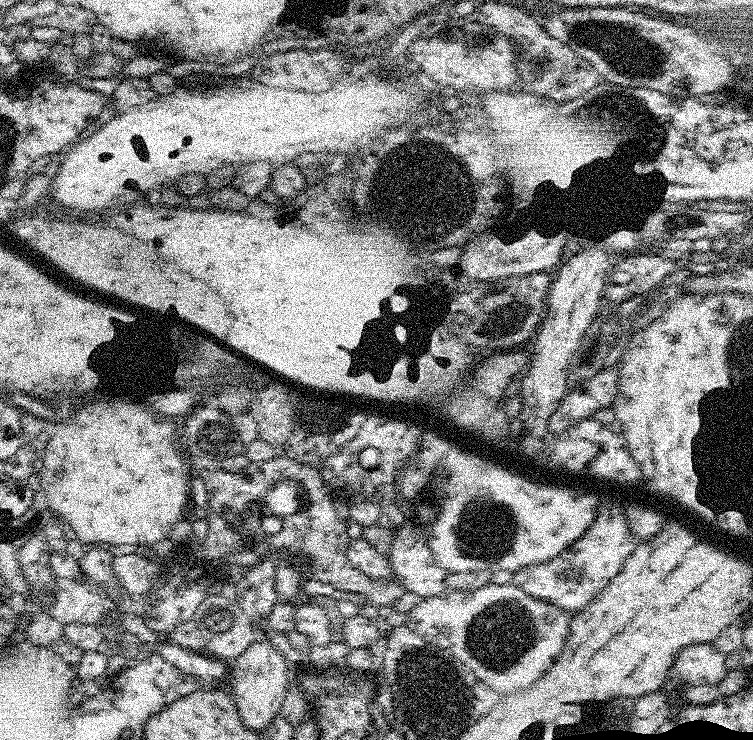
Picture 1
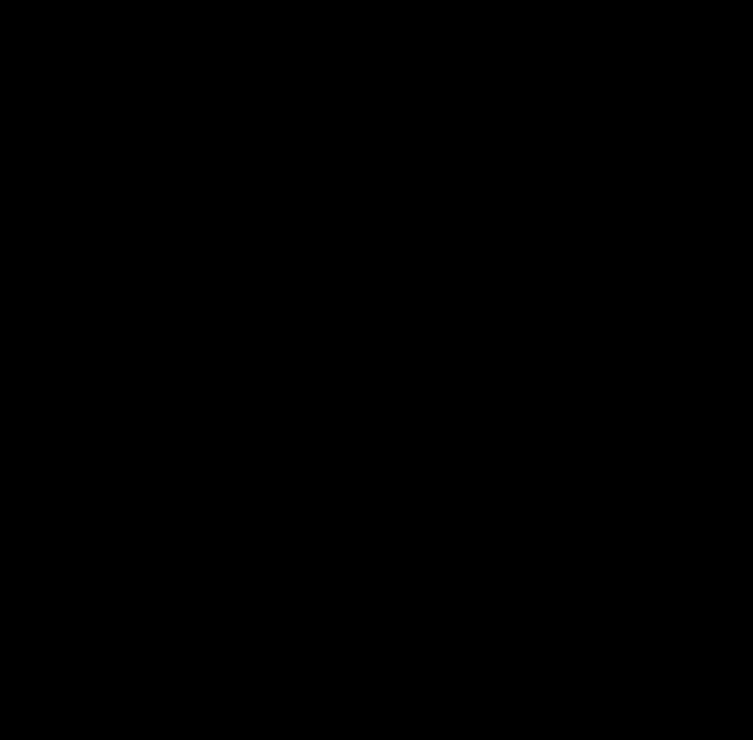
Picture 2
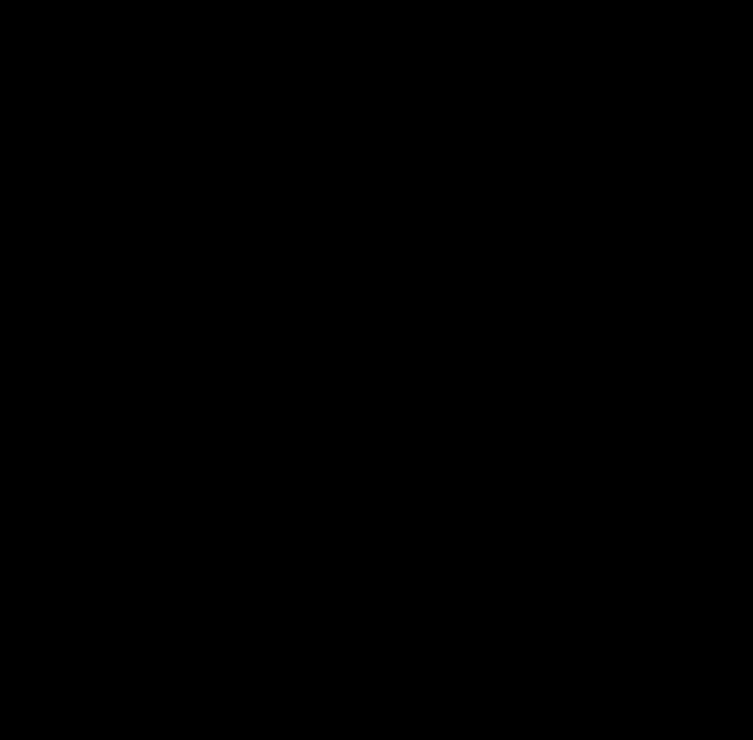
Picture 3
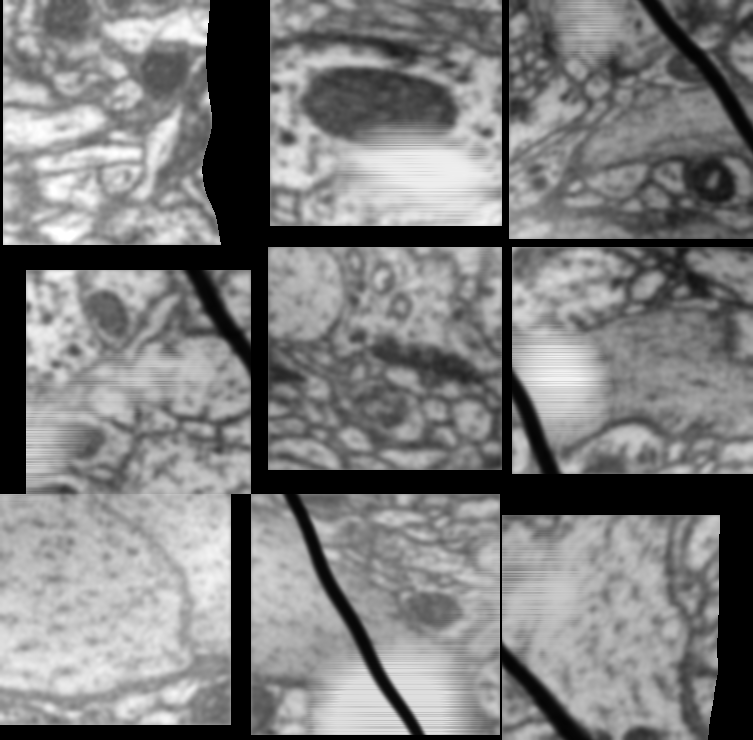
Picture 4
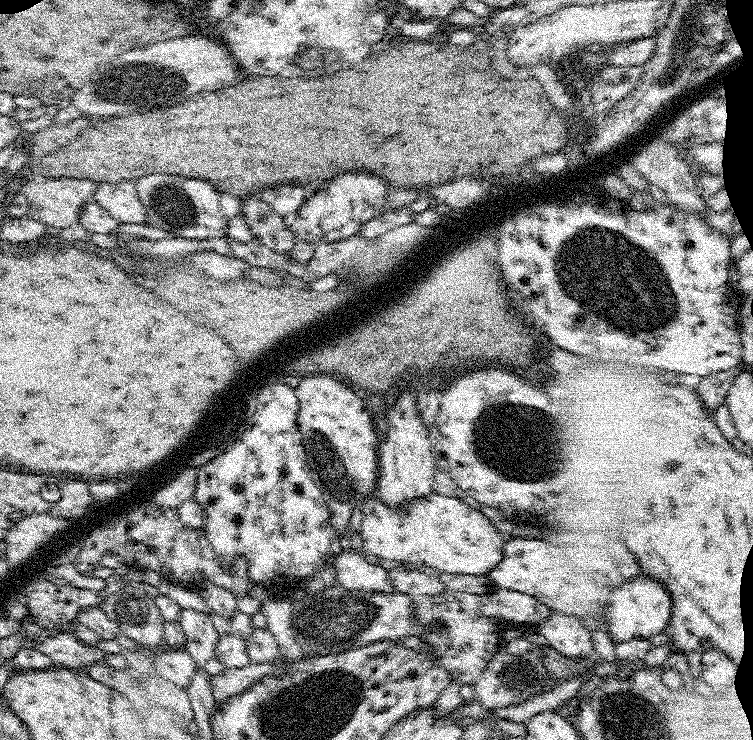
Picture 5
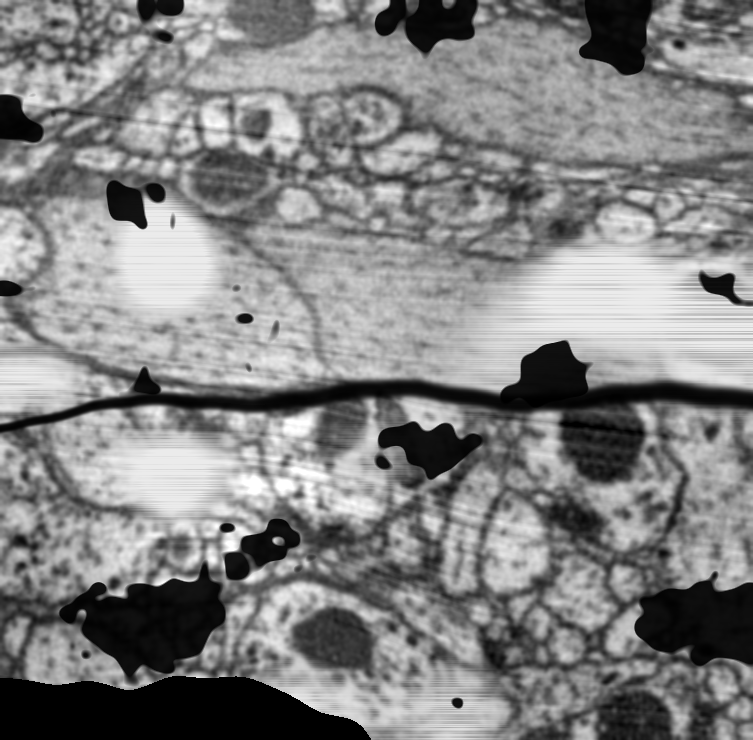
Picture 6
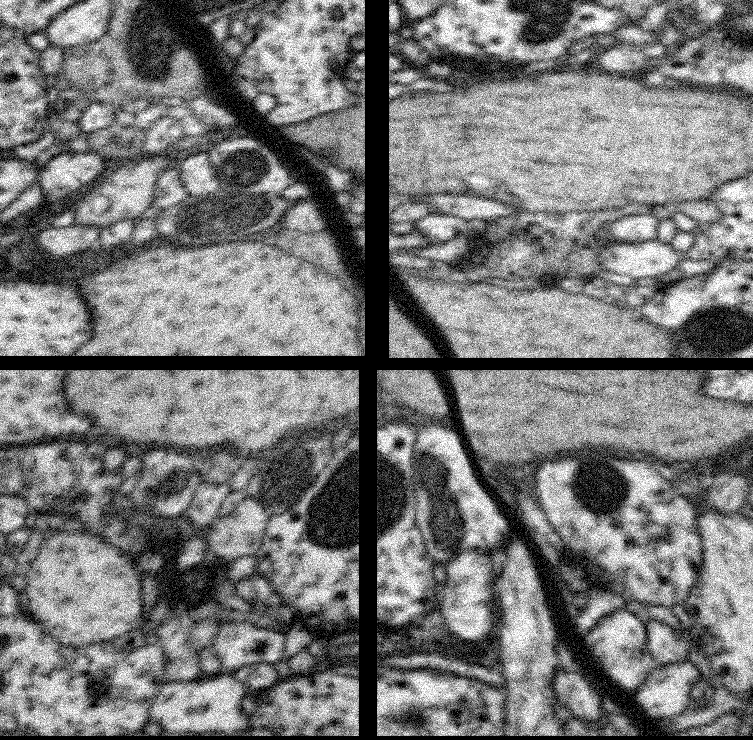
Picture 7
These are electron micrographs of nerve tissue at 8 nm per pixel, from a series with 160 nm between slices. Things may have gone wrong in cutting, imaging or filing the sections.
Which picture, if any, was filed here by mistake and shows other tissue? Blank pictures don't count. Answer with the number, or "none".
none

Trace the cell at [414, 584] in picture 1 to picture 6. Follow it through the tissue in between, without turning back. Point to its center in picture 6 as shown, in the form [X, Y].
[402, 545]

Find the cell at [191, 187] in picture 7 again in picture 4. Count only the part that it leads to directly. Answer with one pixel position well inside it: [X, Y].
[672, 174]

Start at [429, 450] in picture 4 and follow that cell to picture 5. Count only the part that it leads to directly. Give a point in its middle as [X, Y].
[176, 669]

